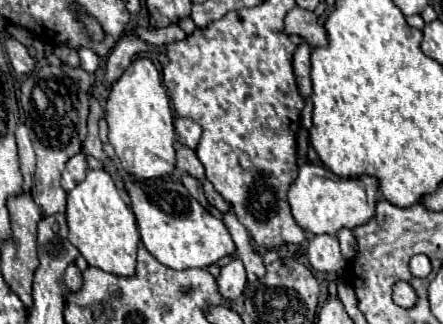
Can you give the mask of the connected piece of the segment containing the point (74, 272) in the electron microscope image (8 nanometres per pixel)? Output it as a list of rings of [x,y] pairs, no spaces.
[[[70,264],[66,268],[66,274],[64,274],[64,282],[66,282],[66,288],[70,292],[78,292],[82,288],[82,272],[78,270],[76,264]]]

